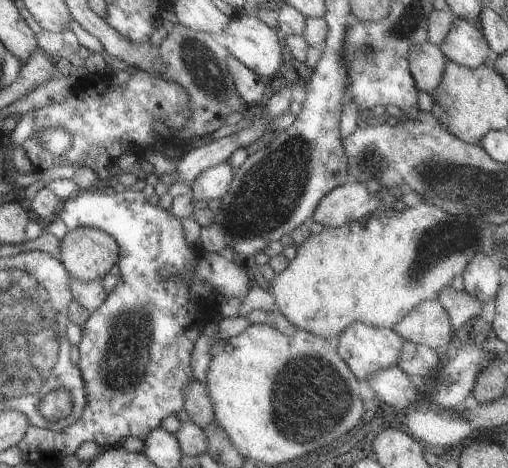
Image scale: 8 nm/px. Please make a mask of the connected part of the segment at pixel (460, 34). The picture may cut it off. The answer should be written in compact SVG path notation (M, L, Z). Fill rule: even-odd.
M458 18L437 47L449 61L469 69L483 65L489 49L479 25Z

